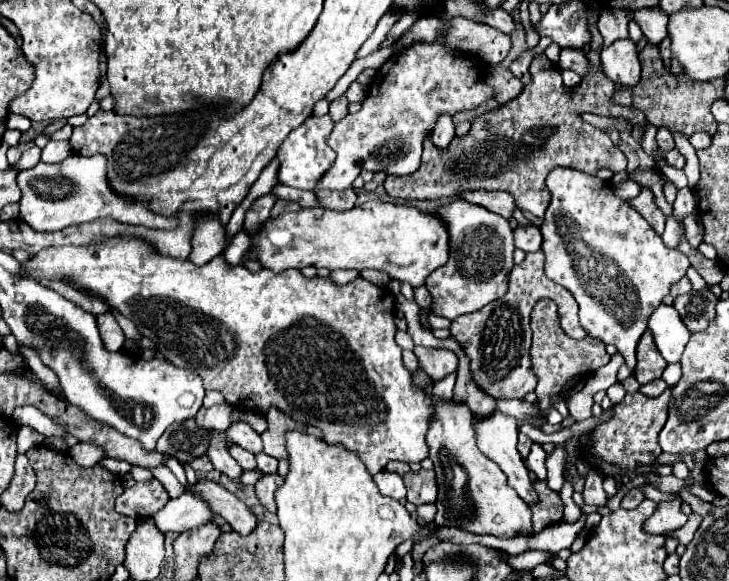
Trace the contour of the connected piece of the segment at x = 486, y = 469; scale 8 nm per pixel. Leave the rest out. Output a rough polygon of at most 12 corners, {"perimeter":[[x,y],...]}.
{"perimeter":[[432,393],[436,519],[530,535],[530,507],[476,445],[472,413]]}

